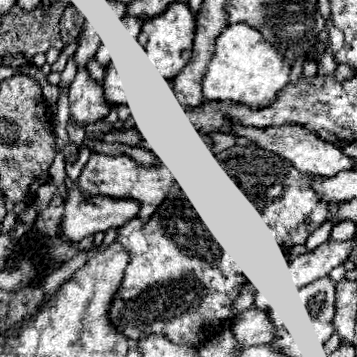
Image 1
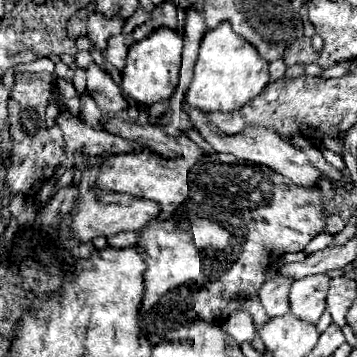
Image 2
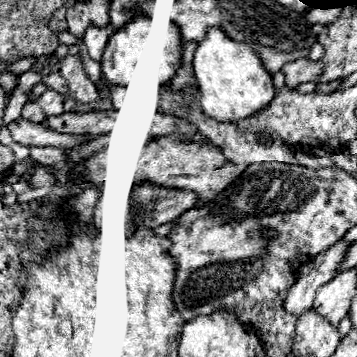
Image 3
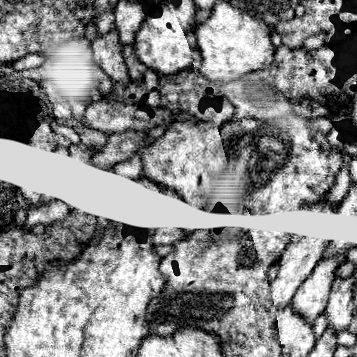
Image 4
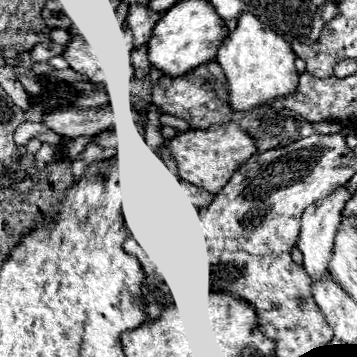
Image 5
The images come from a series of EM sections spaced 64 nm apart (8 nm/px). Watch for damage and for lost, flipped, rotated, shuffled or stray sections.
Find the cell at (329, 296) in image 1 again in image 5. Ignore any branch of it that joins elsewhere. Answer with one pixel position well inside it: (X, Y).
(346, 274)

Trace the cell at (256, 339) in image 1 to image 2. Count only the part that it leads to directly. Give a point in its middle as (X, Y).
(274, 295)

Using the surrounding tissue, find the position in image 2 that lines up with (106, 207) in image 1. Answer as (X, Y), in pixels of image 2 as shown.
(111, 210)

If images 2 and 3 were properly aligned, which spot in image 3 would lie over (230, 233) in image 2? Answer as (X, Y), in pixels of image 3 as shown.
(256, 244)

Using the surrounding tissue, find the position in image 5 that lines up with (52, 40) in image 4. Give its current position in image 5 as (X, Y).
(17, 44)

